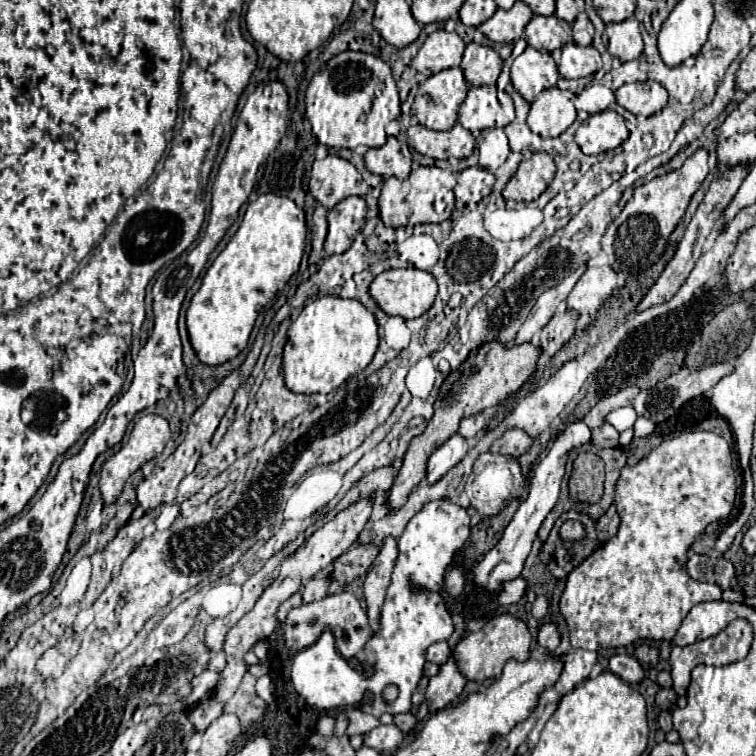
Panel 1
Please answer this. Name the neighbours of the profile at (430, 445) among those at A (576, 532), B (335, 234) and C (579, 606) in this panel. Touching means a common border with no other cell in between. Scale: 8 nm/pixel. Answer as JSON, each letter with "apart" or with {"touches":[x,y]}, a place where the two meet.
{"A":"apart","B":"apart","C":"apart"}

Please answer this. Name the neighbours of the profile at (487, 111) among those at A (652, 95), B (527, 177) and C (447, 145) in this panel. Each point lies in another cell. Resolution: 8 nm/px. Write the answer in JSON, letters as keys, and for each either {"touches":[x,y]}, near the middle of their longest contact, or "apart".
{"A":"apart","B":"apart","C":{"touches":[466,128]}}

